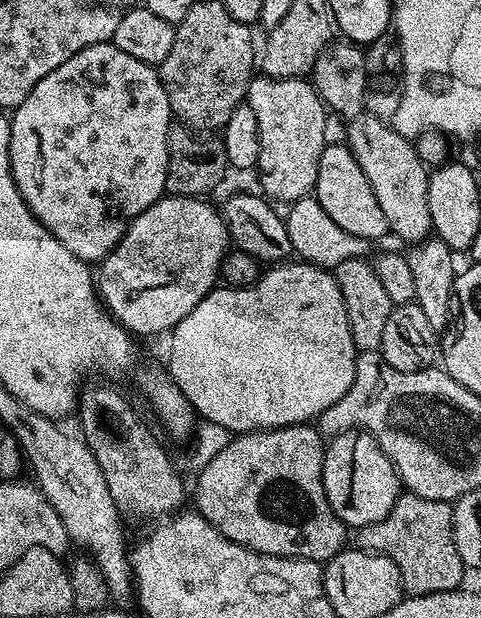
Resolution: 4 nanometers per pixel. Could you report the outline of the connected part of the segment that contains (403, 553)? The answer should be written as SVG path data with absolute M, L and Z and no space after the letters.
M403 493L381 521L358 528L354 546L360 551L389 557L401 573L408 596L454 591L460 586L464 569L455 544L454 520L451 503Z

